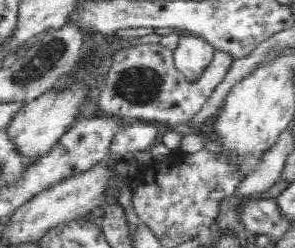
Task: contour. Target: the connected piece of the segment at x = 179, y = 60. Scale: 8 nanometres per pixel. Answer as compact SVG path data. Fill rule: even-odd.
M182 34L173 51L174 64L190 82L197 82L202 70L213 60L215 47L203 36Z

